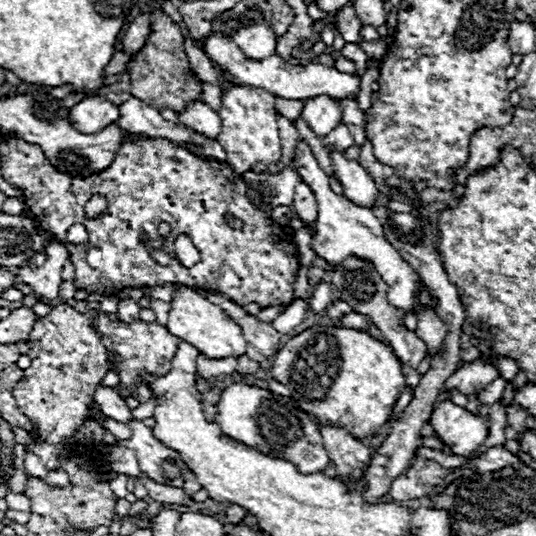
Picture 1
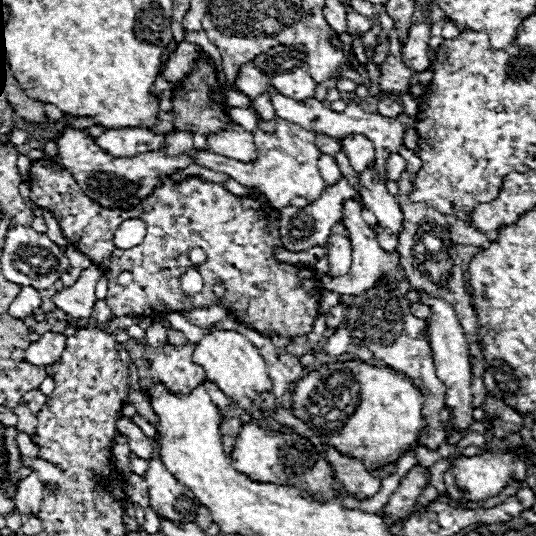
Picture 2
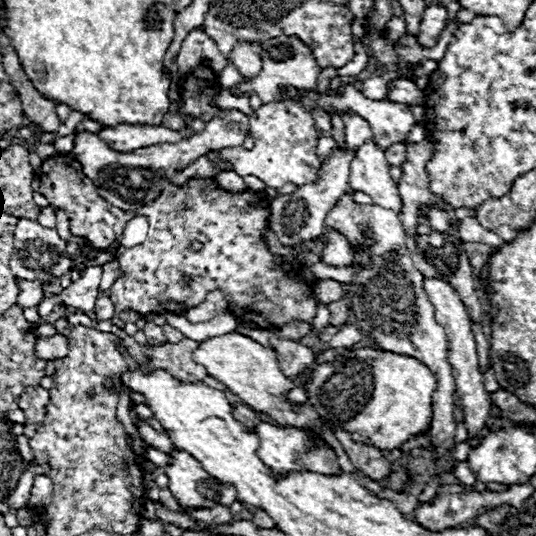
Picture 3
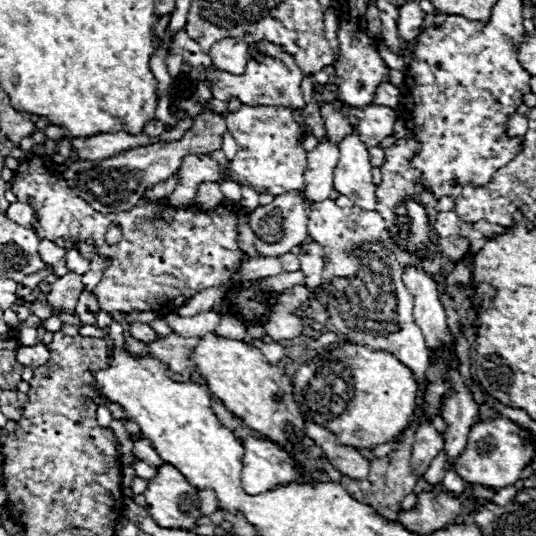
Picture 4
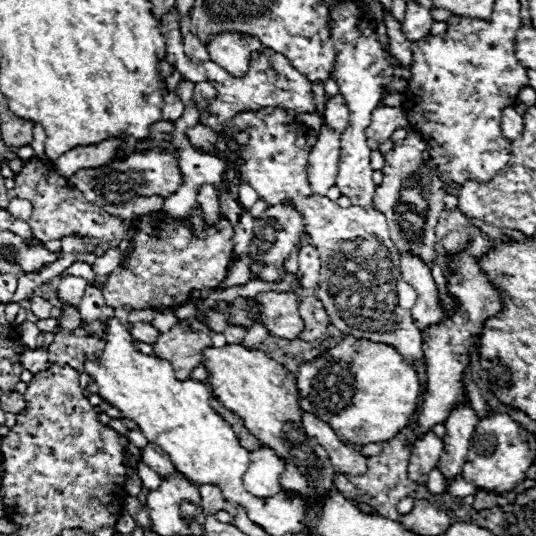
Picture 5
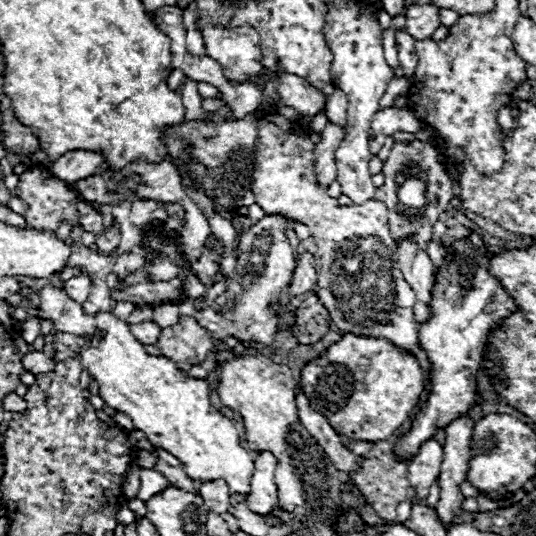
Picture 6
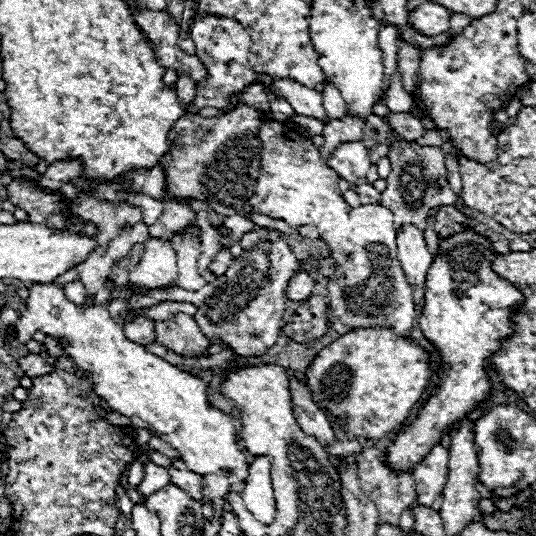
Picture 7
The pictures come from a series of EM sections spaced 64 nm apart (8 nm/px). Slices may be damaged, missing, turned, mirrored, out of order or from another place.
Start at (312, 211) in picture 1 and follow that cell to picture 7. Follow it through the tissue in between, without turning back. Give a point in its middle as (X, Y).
(302, 287)

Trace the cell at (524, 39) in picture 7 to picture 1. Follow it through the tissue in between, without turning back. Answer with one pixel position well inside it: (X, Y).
(522, 36)

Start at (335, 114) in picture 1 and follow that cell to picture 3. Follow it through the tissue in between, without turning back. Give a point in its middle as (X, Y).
(356, 131)

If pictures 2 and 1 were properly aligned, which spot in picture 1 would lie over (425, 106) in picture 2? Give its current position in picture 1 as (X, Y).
(390, 61)

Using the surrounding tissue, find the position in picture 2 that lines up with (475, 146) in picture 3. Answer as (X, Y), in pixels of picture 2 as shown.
(465, 153)

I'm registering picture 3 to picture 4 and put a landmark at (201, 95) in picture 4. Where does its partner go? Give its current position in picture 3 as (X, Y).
(220, 92)

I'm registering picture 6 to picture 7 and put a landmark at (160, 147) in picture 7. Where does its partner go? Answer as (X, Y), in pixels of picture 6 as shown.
(167, 148)

